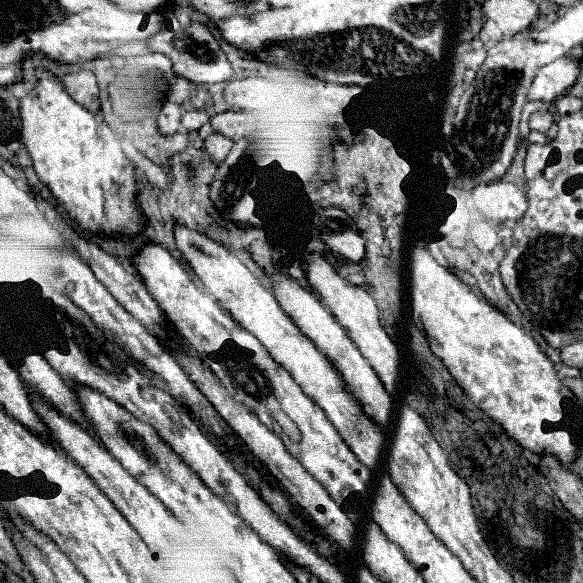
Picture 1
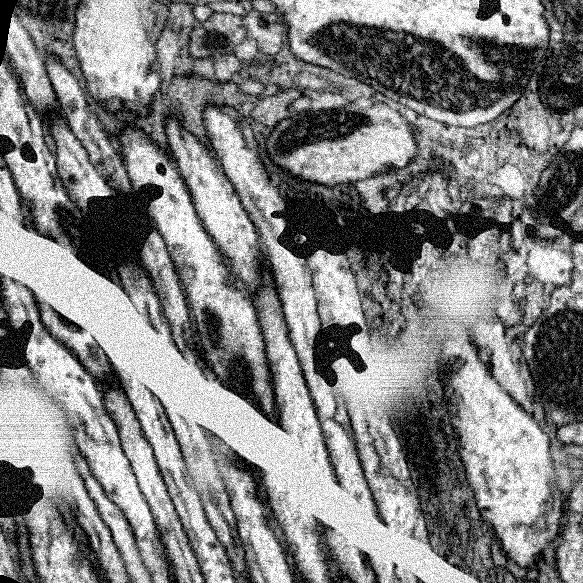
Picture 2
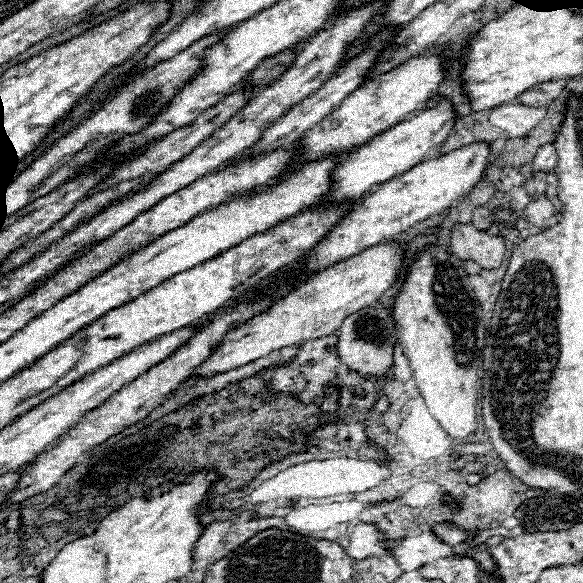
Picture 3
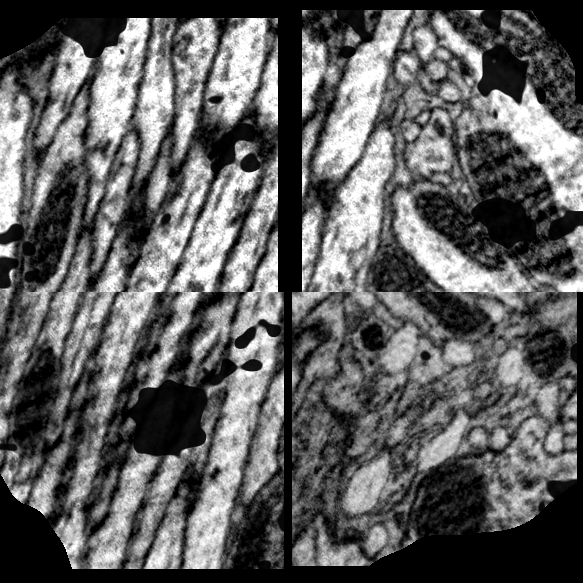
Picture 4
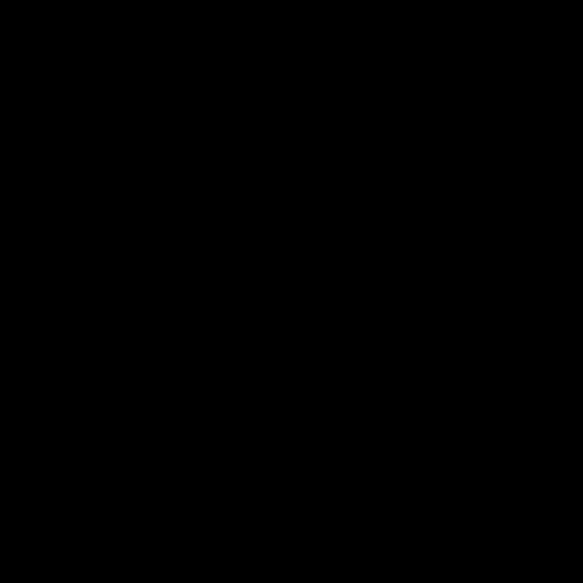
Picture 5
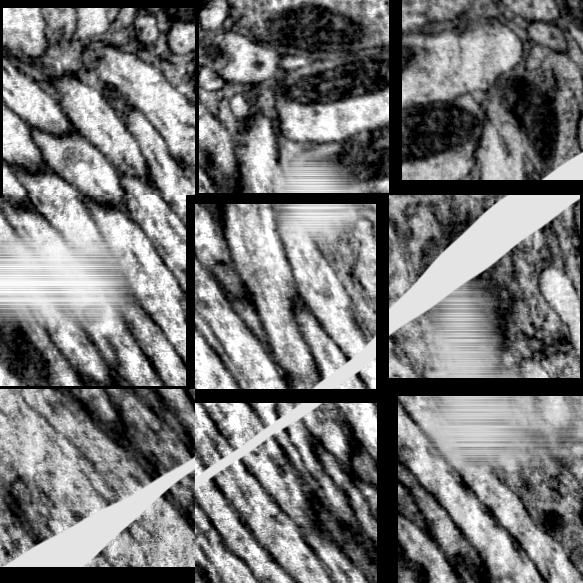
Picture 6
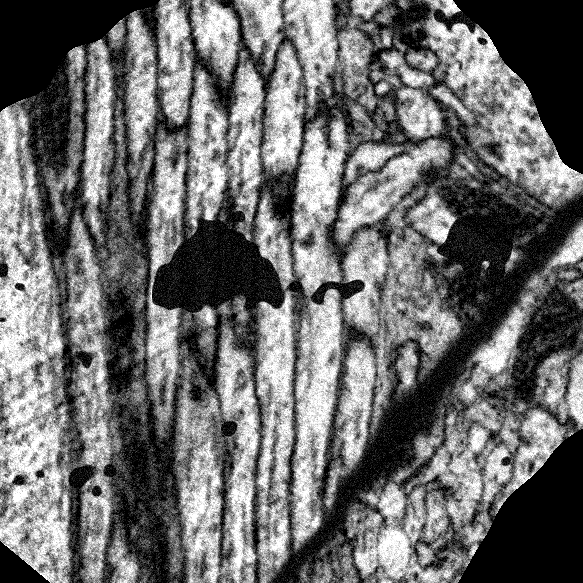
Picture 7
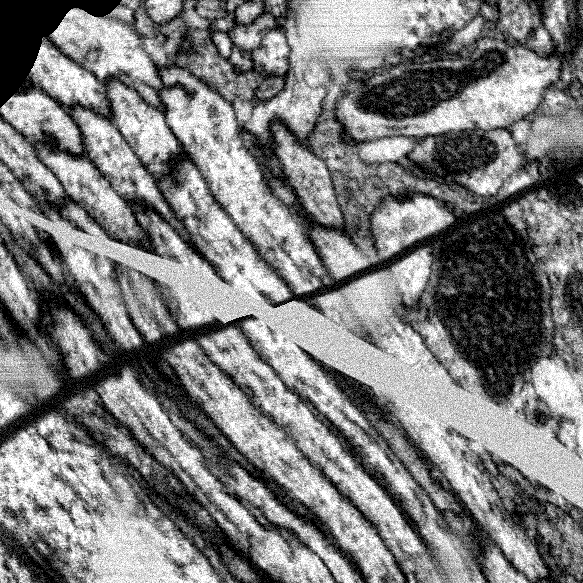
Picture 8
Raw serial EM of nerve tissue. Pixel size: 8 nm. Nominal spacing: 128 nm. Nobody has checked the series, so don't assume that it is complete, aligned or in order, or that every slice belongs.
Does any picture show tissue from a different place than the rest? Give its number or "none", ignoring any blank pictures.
none

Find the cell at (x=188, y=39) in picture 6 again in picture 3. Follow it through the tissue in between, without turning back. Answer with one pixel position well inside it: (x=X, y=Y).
(x=535, y=186)

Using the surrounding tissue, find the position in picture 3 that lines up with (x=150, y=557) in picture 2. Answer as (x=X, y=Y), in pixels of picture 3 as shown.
(x=16, y=216)

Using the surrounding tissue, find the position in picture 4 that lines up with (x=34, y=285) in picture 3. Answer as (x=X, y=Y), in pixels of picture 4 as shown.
(x=80, y=434)

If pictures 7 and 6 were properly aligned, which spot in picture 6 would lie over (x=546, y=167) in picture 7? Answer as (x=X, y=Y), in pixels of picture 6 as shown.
(x=366, y=5)

